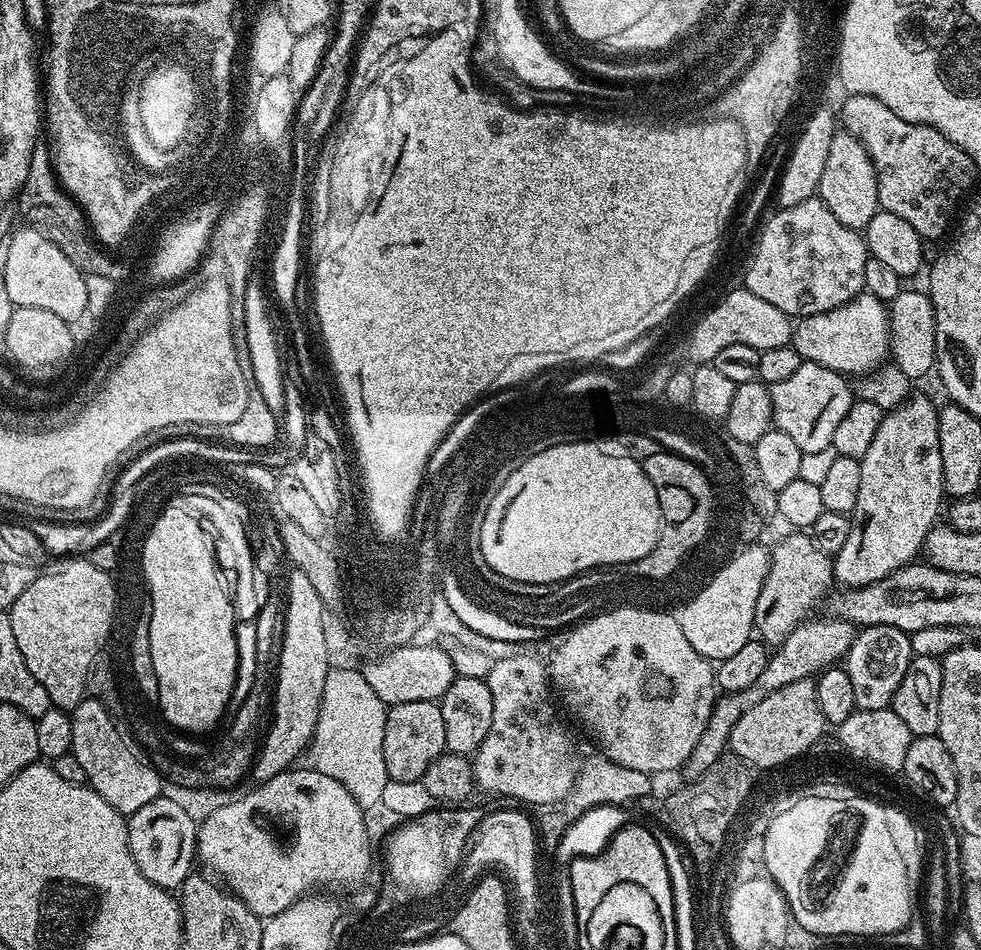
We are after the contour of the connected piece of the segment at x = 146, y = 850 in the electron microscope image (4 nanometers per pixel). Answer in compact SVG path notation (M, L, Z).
M161 794L158 798L154 798L154 802L146 802L142 810L127 817L127 822L130 854L134 854L134 862L138 862L138 870L142 870L142 874L146 874L146 878L150 878L150 882L158 886L169 890L179 889L185 878L193 875L192 863L195 865L198 860L196 854L197 821L195 819L192 821L191 814L178 801L171 800L168 794Z

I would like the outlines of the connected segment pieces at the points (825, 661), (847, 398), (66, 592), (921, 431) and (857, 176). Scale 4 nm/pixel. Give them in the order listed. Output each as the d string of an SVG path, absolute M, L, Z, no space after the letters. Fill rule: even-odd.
M827 619L801 622L790 634L790 638L786 638L786 642L780 644L771 653L766 670L762 670L762 675L759 676L758 682L754 682L754 686L741 692L721 695L717 699L716 703L712 705L712 716L706 722L706 730L702 730L700 740L696 744L695 763L706 764L705 766L716 764L721 759L720 755L723 754L724 748L726 752L729 747L732 731L738 718L742 718L742 714L746 714L746 710L758 706L758 702L762 702L762 698L774 694L774 690L780 690L782 686L788 686L790 682L815 677L825 668L833 667L847 657L857 629L848 620Z
M809 360L798 366L790 378L771 385L772 421L775 431L786 434L804 454L815 454L818 450L832 447L834 429L846 416L854 399L853 389L841 373L830 370Z
M64 558L53 564L49 572L41 571L18 594L8 612L26 670L42 682L46 694L58 692L58 668L91 670L112 612L112 585L88 558Z
M909 395L898 407L885 411L870 450L859 461L862 486L858 486L856 511L849 537L834 555L837 585L850 589L873 584L921 555L928 531L937 523L936 515L941 515L940 503L946 500L939 433L940 413L928 396Z
M837 131L830 142L830 154L826 154L826 170L822 170L818 195L820 201L830 210L830 214L834 214L838 222L842 222L842 226L857 230L867 228L870 218L874 218L874 214L881 211L874 162L866 146L862 146L862 142L848 132Z

